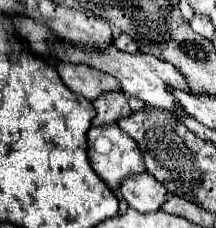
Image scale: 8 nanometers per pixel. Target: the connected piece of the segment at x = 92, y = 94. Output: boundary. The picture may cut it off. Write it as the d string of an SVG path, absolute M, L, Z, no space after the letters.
M58 61L56 71L60 73L60 77L68 89L72 89L74 93L78 93L90 101L94 101L106 93L112 93L112 91L122 93L122 87L118 87L114 77L100 73L100 71L92 69L90 65L74 65L74 63Z

